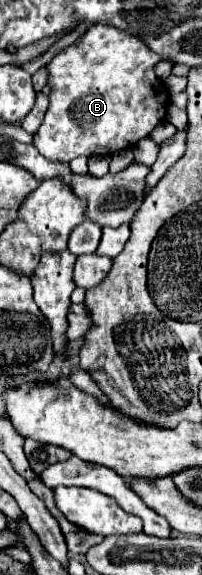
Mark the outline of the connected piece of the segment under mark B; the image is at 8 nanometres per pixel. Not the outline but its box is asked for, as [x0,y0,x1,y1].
[33,25,169,163]

